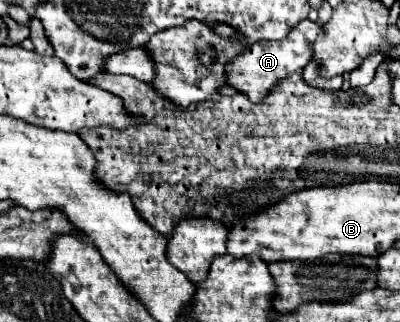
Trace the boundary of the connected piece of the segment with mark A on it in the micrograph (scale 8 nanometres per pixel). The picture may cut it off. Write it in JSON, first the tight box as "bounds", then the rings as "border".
{"bounds":[228,19,324,103],"border":[[[304,19],[300,25],[292,27],[288,37],[280,41],[258,41],[250,45],[250,49],[228,63],[228,85],[236,87],[240,93],[246,93],[252,103],[264,103],[264,97],[268,97],[276,83],[280,83],[288,73],[302,71],[304,65],[308,65],[312,59],[312,45],[320,35],[324,35],[322,25]]]}

